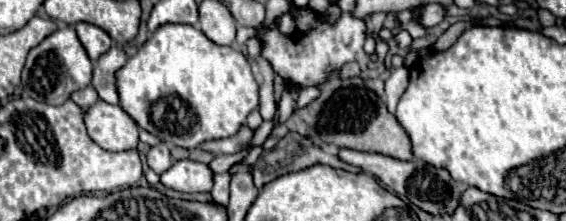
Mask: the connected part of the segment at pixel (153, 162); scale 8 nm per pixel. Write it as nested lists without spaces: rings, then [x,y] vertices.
[[[160,142],[156,146],[152,146],[146,154],[146,160],[148,160],[148,166],[156,172],[156,174],[162,174],[166,168],[170,168],[172,164],[172,158],[170,158],[170,150],[166,146],[166,142]]]

